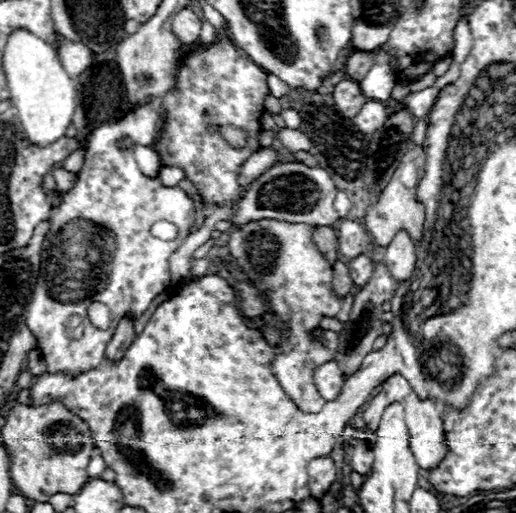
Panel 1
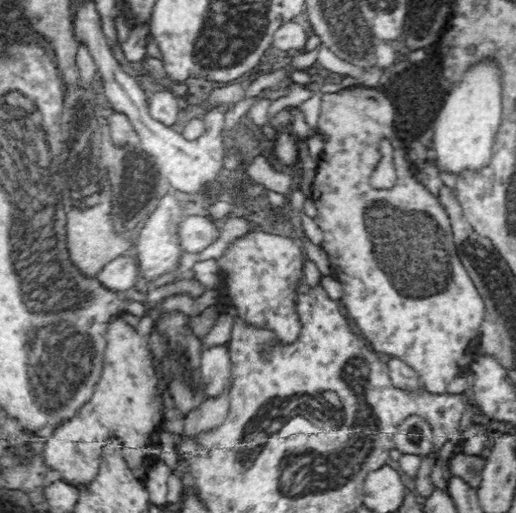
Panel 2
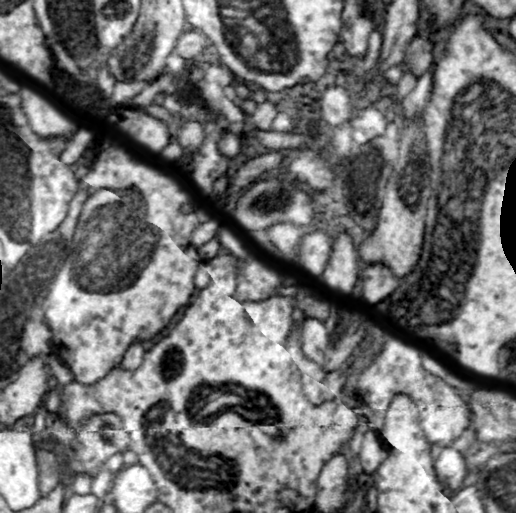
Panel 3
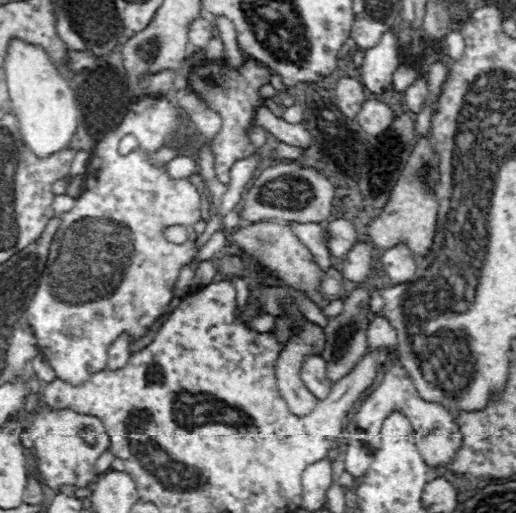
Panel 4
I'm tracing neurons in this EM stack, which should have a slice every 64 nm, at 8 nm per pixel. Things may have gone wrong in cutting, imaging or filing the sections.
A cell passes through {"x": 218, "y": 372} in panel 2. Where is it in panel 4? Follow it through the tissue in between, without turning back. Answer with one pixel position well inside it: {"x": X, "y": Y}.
{"x": 314, "y": 368}

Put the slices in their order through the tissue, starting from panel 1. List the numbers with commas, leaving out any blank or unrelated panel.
1, 4, 3, 2

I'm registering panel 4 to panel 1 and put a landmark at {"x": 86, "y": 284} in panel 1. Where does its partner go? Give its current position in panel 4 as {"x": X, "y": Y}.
{"x": 87, "y": 288}

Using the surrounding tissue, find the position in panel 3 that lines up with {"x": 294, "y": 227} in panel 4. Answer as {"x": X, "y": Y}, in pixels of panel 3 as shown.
{"x": 275, "y": 240}

